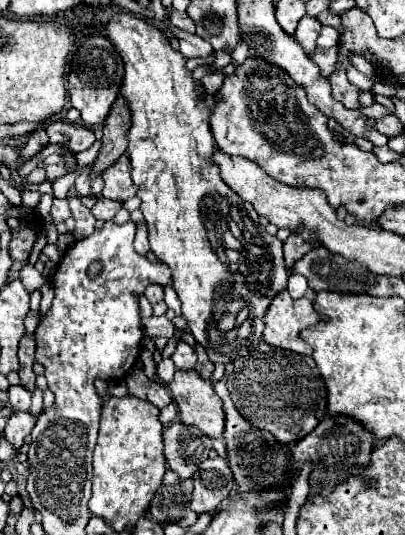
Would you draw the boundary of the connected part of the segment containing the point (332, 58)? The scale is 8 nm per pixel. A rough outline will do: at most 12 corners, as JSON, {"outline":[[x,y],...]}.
{"outline":[[340,46],[318,50],[310,58],[320,66],[322,76],[334,70]]}

